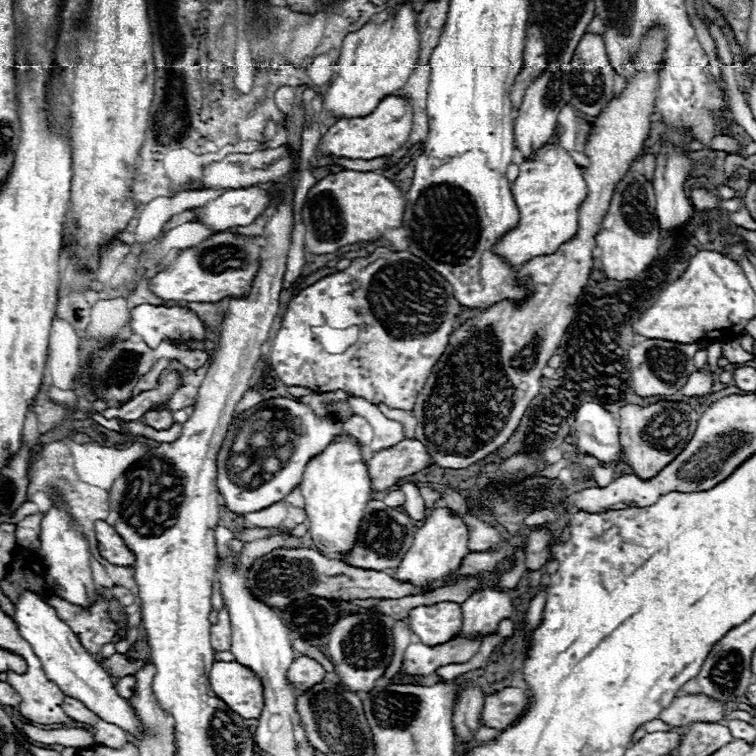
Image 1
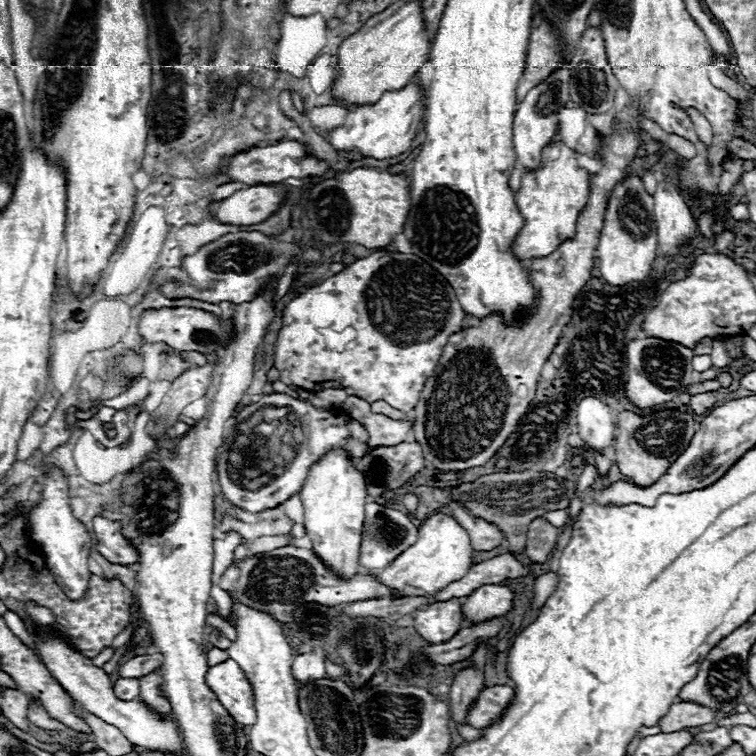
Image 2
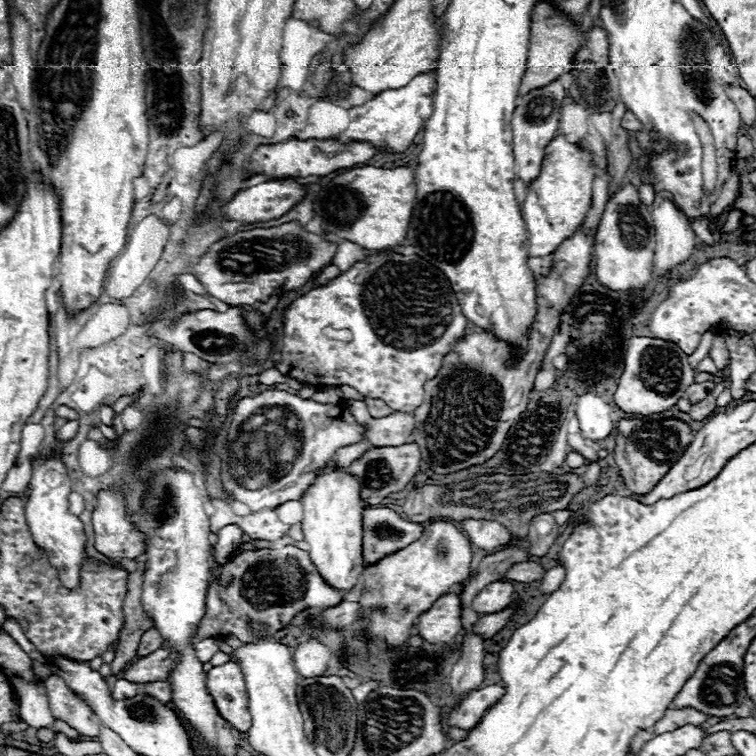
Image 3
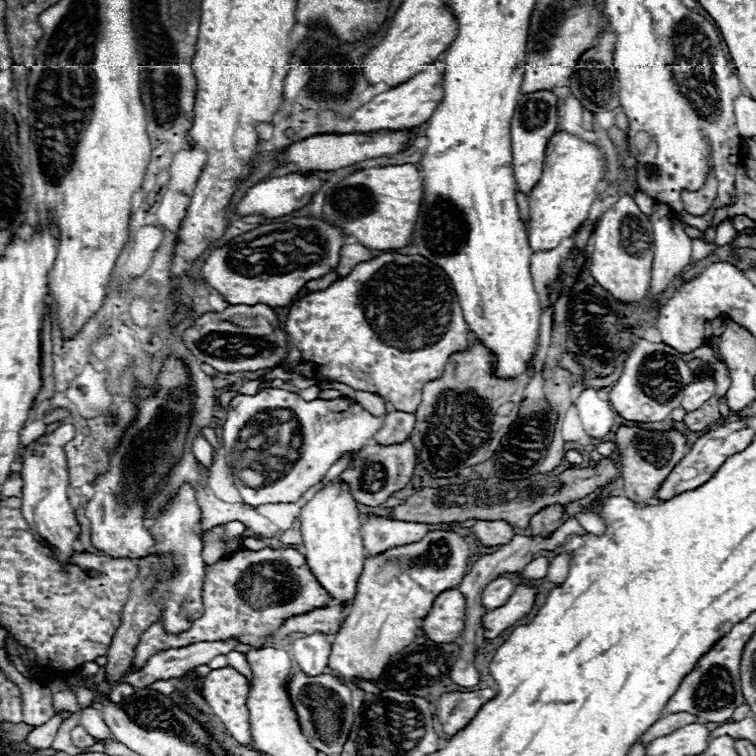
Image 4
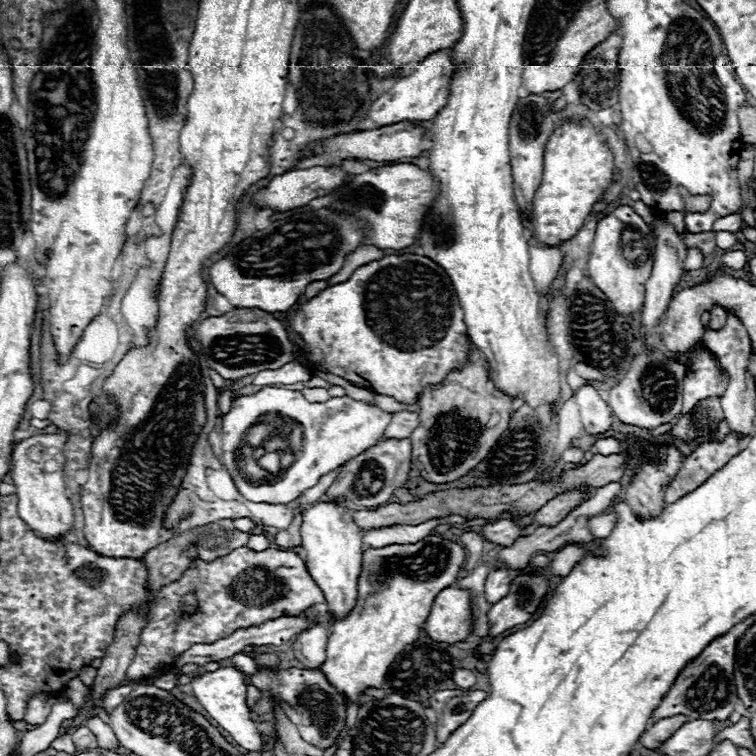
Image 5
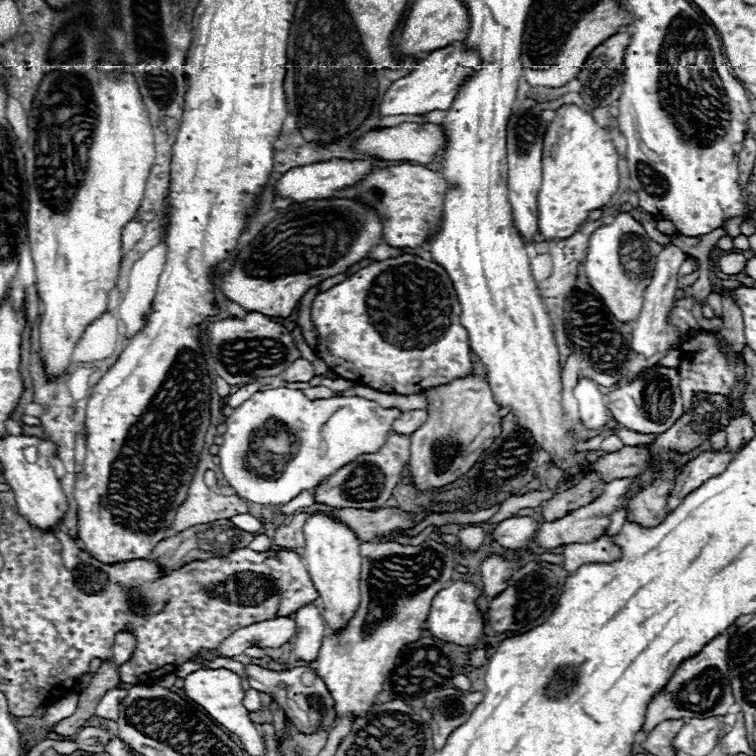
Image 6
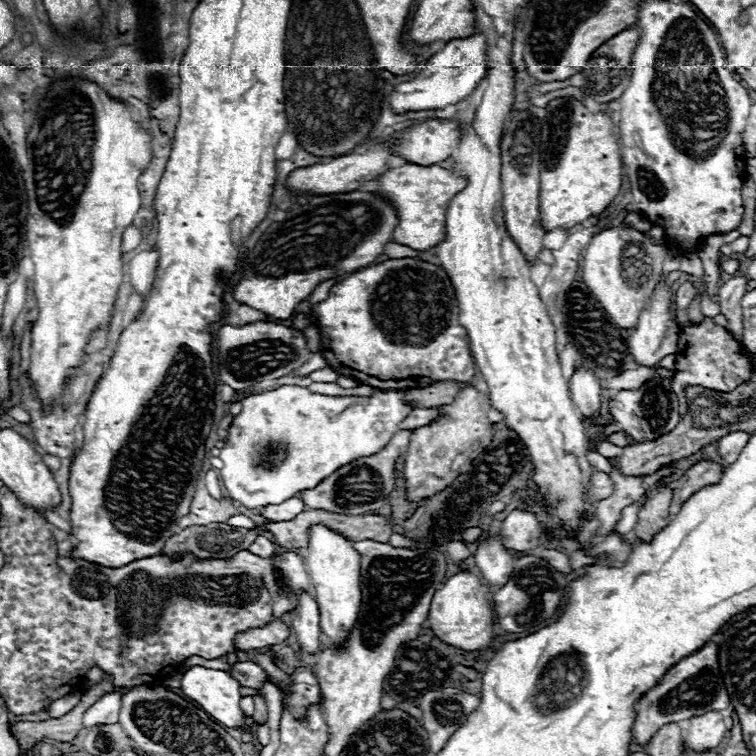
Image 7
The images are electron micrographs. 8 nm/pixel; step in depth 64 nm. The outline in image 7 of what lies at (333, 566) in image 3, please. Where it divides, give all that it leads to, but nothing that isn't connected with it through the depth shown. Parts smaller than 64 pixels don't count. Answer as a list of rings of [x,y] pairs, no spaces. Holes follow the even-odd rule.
[[[314,524],[308,528],[308,546],[304,550],[304,562],[308,566],[314,596],[320,608],[320,628],[332,644],[346,640],[354,620],[358,618],[362,604],[362,588],[360,588],[360,554],[352,548],[352,542],[340,534],[330,530],[324,524]]]

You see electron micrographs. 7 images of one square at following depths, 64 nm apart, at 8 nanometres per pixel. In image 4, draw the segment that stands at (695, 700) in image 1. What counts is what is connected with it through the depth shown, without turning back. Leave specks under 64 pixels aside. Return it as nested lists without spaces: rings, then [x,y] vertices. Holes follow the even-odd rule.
[[[690,712],[666,714],[666,716],[662,716],[658,722],[654,722],[654,724],[648,728],[648,732],[642,736],[642,742],[648,744],[650,740],[654,740],[654,738],[658,738],[658,736],[666,736],[666,734],[670,734],[670,732],[674,732],[674,730],[686,726],[686,724],[692,724],[692,722],[698,722],[698,716],[694,716],[694,714],[690,714]]]

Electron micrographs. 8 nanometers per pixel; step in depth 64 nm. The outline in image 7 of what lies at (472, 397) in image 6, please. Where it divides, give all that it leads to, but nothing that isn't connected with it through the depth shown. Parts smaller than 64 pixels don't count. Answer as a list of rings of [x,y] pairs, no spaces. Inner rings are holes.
[[[460,382],[456,398],[440,408],[442,412],[436,420],[412,430],[408,452],[404,458],[404,480],[408,500],[422,500],[434,496],[436,492],[452,484],[460,474],[468,472],[476,454],[488,448],[492,442],[494,422],[488,420],[490,398],[476,390],[470,382]]]

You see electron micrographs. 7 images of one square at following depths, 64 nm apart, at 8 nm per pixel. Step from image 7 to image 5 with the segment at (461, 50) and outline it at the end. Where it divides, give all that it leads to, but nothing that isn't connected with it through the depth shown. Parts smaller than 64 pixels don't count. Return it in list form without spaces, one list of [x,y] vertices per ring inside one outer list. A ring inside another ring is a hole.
[[[438,52],[424,60],[412,74],[398,78],[392,90],[382,94],[368,106],[368,118],[376,126],[392,126],[398,122],[424,122],[432,120],[432,116],[446,106],[448,100],[448,78],[452,76],[452,62],[448,54]]]

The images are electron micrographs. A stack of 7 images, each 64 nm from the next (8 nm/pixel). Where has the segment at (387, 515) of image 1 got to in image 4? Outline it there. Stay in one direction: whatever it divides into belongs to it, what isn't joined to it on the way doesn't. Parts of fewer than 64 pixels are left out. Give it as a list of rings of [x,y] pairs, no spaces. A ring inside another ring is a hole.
[[[362,514],[362,540],[368,556],[382,554],[390,548],[412,544],[428,532],[428,524],[400,522],[378,514]]]

